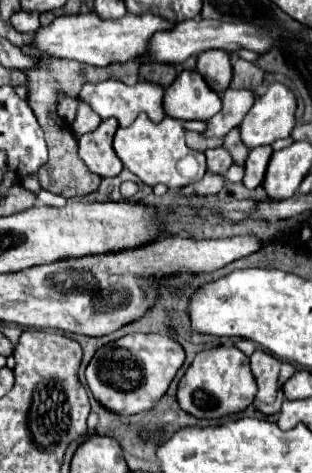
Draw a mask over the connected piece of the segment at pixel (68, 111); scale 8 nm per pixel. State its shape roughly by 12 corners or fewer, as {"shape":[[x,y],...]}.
{"shape":[[58,96],[58,114],[72,124],[78,98]]}

